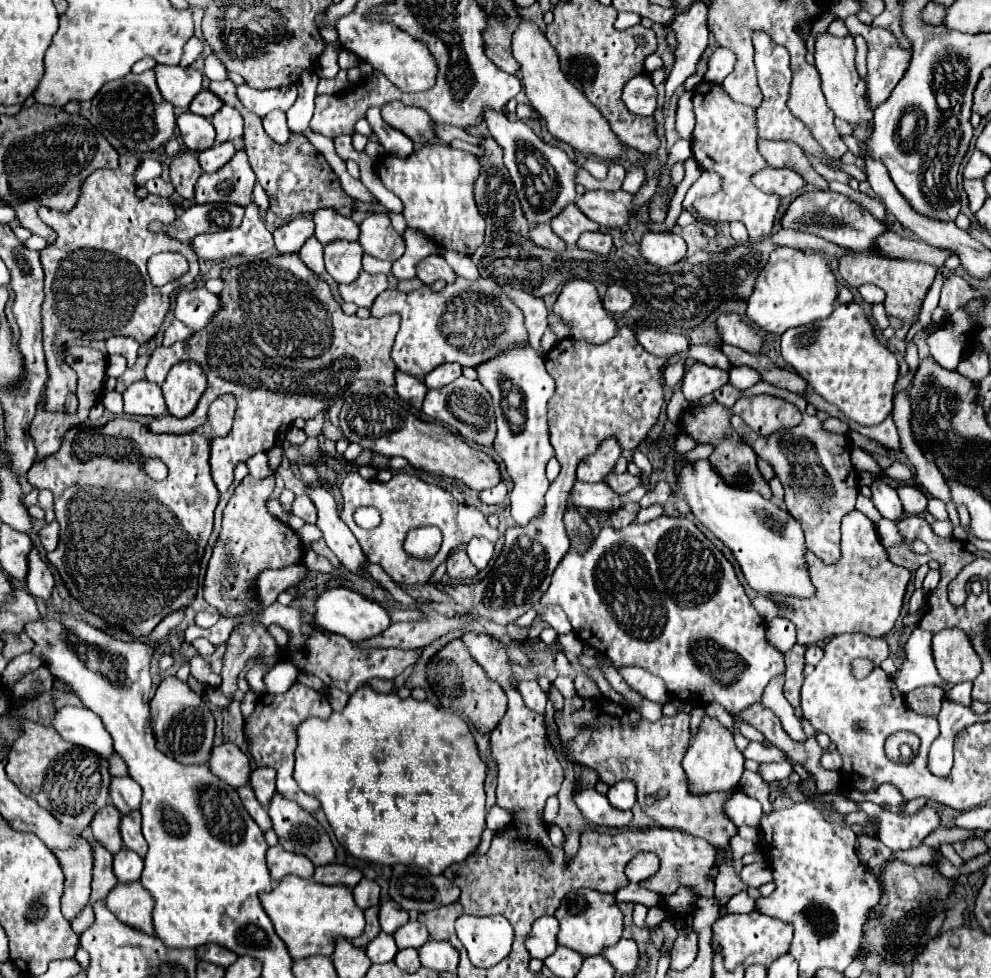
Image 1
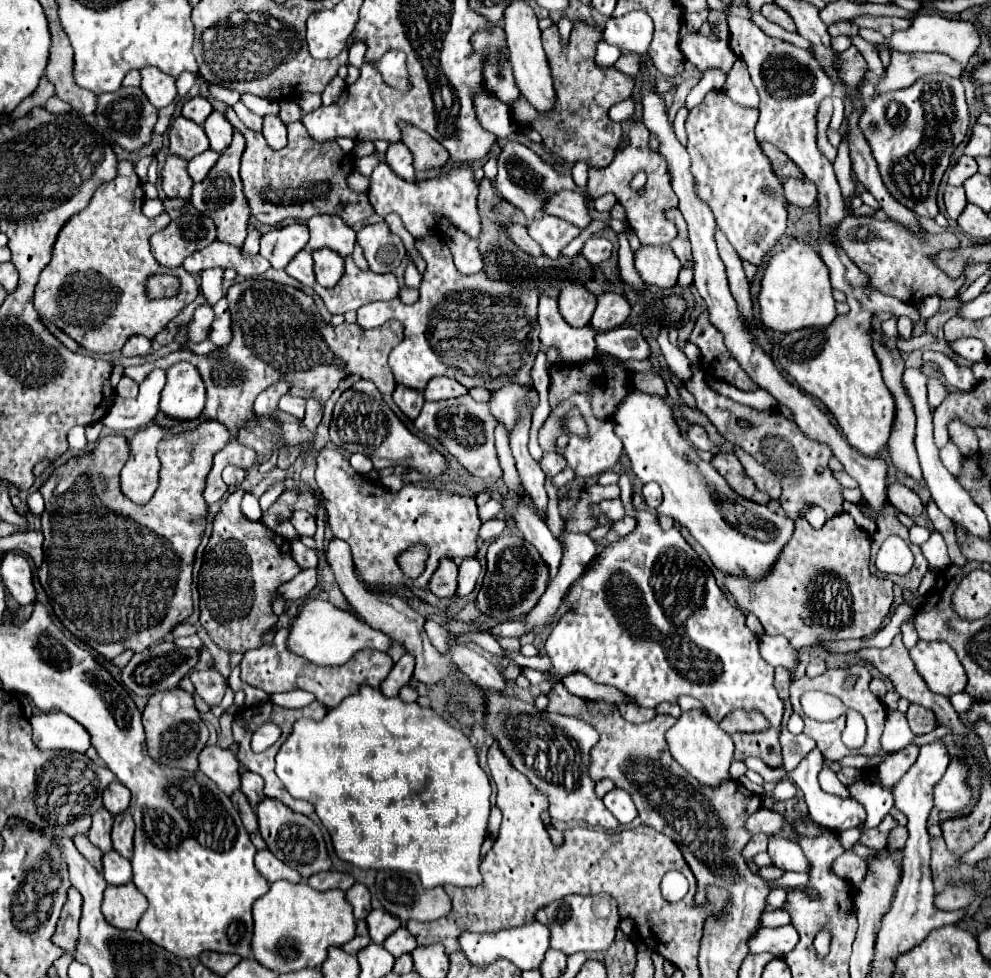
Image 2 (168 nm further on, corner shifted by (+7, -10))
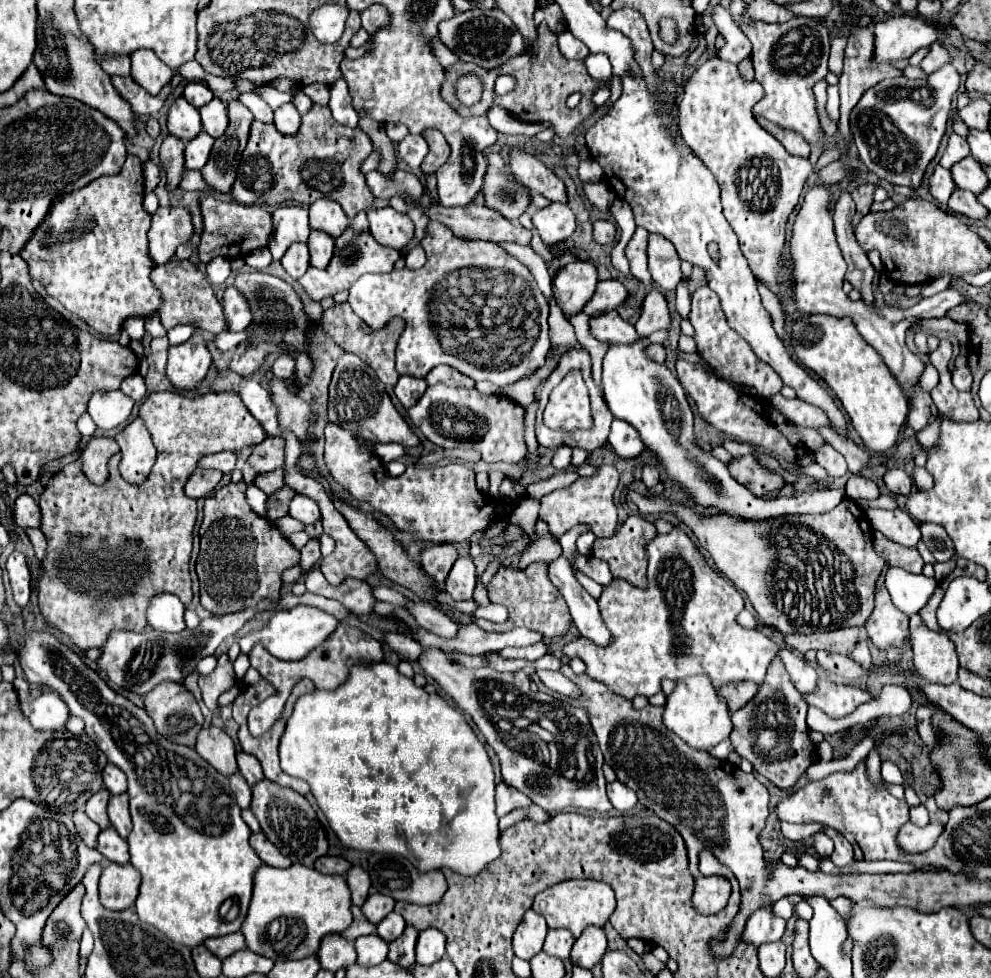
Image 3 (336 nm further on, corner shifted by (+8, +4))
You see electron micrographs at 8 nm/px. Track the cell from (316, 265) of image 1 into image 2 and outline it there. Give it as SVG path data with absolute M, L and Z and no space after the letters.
M306 247L304 251L300 251L286 267L286 273L294 279L298 279L302 285L314 285L314 269L312 269L314 261L312 261L312 251Z

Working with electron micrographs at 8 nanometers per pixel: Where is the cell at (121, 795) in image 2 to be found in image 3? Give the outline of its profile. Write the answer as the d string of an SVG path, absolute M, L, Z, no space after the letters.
M107 763L105 769L103 769L103 783L105 783L105 787L109 789L111 795L121 795L123 791L127 791L125 773L119 767L111 765L111 763Z

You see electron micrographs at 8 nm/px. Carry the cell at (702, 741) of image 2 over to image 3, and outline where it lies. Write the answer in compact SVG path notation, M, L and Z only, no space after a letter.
M703 675L683 677L683 679L675 681L675 689L667 697L667 703L665 703L663 723L667 729L671 729L675 735L679 735L687 745L691 745L693 749L701 749L701 751L715 747L717 743L727 739L733 729L727 703L713 689L711 679L703 677Z

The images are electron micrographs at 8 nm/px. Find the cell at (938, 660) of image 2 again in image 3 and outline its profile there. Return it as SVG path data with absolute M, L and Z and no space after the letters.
M919 615L911 617L911 649L917 673L929 683L953 683L957 681L957 653L953 641L943 631L931 631L925 627Z

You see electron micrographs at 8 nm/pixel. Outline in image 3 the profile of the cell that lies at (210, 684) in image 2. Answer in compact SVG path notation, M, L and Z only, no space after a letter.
M219 655L219 663L217 669L209 675L203 675L199 679L199 687L203 693L203 701L207 705L207 709L211 713L215 713L219 709L219 695L229 691L235 685L235 671L233 671L233 663L229 661L227 655Z

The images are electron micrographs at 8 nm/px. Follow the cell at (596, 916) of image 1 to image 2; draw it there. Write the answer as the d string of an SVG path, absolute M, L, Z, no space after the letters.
M566 895L536 913L536 921L550 929L550 947L564 951L566 955L578 951L606 951L614 943L620 913L618 905L610 895Z

